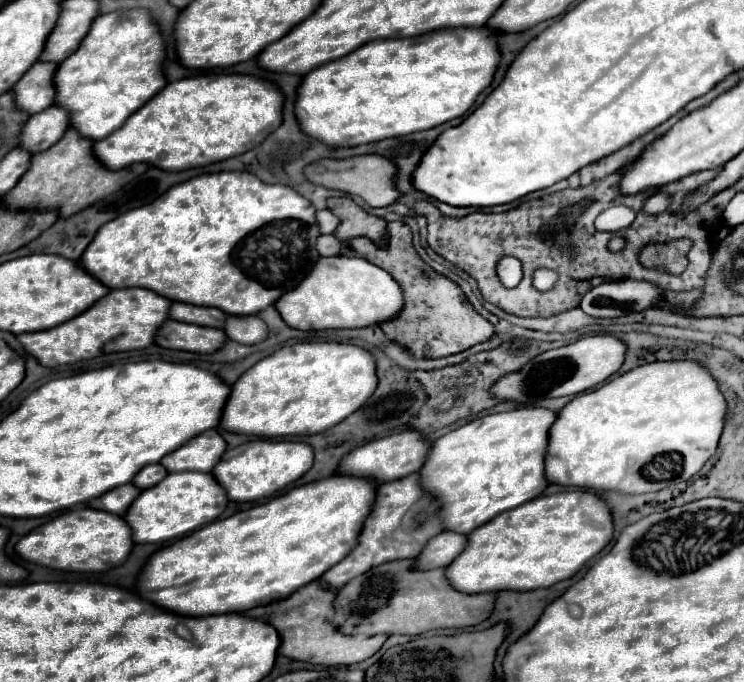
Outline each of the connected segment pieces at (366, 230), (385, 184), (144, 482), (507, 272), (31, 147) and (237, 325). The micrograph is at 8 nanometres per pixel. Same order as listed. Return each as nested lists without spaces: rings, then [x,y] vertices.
[[[351,197],[329,199],[329,209],[341,219],[341,225],[335,231],[335,237],[339,237],[341,241],[349,241],[353,237],[367,237],[377,243],[377,239],[385,235],[387,223],[359,209],[359,205]]]
[[[359,155],[359,157],[351,157],[343,161],[319,159],[305,167],[305,175],[311,183],[323,185],[327,189],[359,195],[371,207],[387,207],[401,197],[401,193],[395,187],[395,173],[397,173],[397,167],[379,155]]]
[[[155,463],[155,465],[143,467],[143,469],[135,475],[135,479],[133,479],[131,483],[133,483],[135,487],[139,487],[139,489],[147,489],[147,487],[151,487],[151,485],[157,485],[165,475],[167,475],[167,469],[165,469],[161,463]]]
[[[503,257],[497,265],[497,273],[505,287],[517,287],[523,277],[521,262],[514,257]]]
[[[55,105],[47,107],[43,113],[37,113],[27,119],[19,135],[19,149],[35,155],[39,151],[49,149],[63,133],[69,129],[69,113],[57,109]]]
[[[229,315],[227,325],[225,325],[225,333],[231,341],[237,341],[243,345],[255,345],[267,337],[269,329],[263,321],[263,335],[261,335],[261,319],[257,315],[251,315],[251,317]]]

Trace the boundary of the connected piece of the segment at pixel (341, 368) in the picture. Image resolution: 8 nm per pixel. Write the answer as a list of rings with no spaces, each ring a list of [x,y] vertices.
[[[297,343],[281,347],[273,355],[261,359],[247,369],[233,385],[225,401],[219,427],[251,437],[287,437],[287,435],[315,435],[341,423],[345,417],[355,413],[367,397],[375,391],[377,375],[373,357],[355,345],[341,343]]]

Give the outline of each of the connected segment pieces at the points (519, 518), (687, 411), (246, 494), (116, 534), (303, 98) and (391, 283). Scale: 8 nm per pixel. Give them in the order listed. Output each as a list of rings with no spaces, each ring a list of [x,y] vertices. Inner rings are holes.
[[[561,491],[537,497],[469,533],[465,549],[445,567],[445,577],[461,593],[535,591],[573,577],[613,537],[605,501],[587,491]]]
[[[655,361],[651,365],[641,365],[639,369],[627,371],[589,393],[577,395],[557,413],[553,425],[549,427],[549,443],[547,443],[547,451],[545,451],[545,479],[549,485],[587,487],[587,489],[597,489],[597,491],[601,491],[601,489],[603,491],[619,491],[619,493],[627,493],[627,495],[661,491],[665,487],[689,481],[705,465],[705,461],[717,449],[717,441],[723,431],[723,417],[725,417],[723,395],[719,393],[715,381],[711,381],[711,373],[703,373],[703,369],[699,369],[699,365],[691,365],[691,361]]]
[[[255,439],[225,451],[221,461],[215,465],[211,473],[219,481],[219,485],[223,485],[229,501],[259,501],[295,483],[303,473],[311,469],[311,465],[313,465],[313,449],[307,443]]]
[[[71,509],[23,535],[15,545],[15,553],[23,561],[49,569],[99,573],[121,565],[127,559],[131,545],[131,529],[123,521],[123,517],[95,509]]]
[[[451,29],[451,33],[427,33],[427,37],[369,41],[339,61],[331,61],[307,73],[297,87],[295,117],[299,129],[311,139],[331,149],[347,149],[365,143],[403,137],[417,131],[433,129],[471,109],[477,95],[491,85],[493,71],[499,65],[499,49],[493,31],[483,29]]]
[[[321,257],[319,265],[315,265],[315,271],[311,271],[311,277],[303,281],[303,285],[297,285],[291,293],[285,293],[277,303],[277,311],[281,313],[283,321],[301,331],[321,331],[321,329],[357,329],[357,327],[369,327],[377,323],[385,323],[399,315],[403,309],[403,291],[399,283],[381,267],[371,265],[365,259],[359,257]]]

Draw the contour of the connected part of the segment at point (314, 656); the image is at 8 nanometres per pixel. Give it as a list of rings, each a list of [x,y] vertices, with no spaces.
[[[315,581],[315,583],[301,587],[289,597],[271,599],[265,605],[253,607],[241,615],[275,627],[279,633],[279,641],[281,641],[279,655],[285,655],[289,659],[307,661],[313,665],[353,665],[353,663],[369,659],[373,653],[379,651],[387,635],[351,637],[351,635],[339,633],[335,625],[329,621],[333,615],[333,607],[331,607],[333,599],[335,599],[335,591],[327,591],[321,587],[319,581]]]

